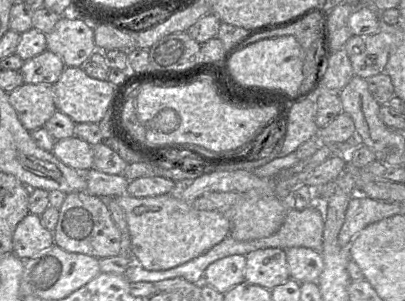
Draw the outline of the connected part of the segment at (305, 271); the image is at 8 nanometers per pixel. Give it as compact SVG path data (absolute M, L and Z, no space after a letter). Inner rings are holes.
M291 247L285 250L290 278L299 283L317 282L324 268L320 251L306 247Z

